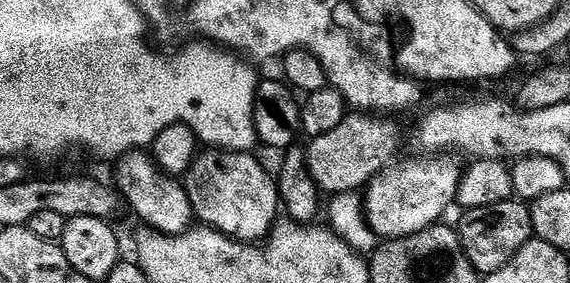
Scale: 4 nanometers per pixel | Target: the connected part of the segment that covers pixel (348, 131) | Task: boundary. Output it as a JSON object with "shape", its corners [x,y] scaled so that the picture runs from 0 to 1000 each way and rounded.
{"shape":[[[640,392],[614,396],[584,463],[547,488],[539,512],[546,633],[565,686],[626,682],[691,565],[696,541],[696,456],[688,424]]]}

